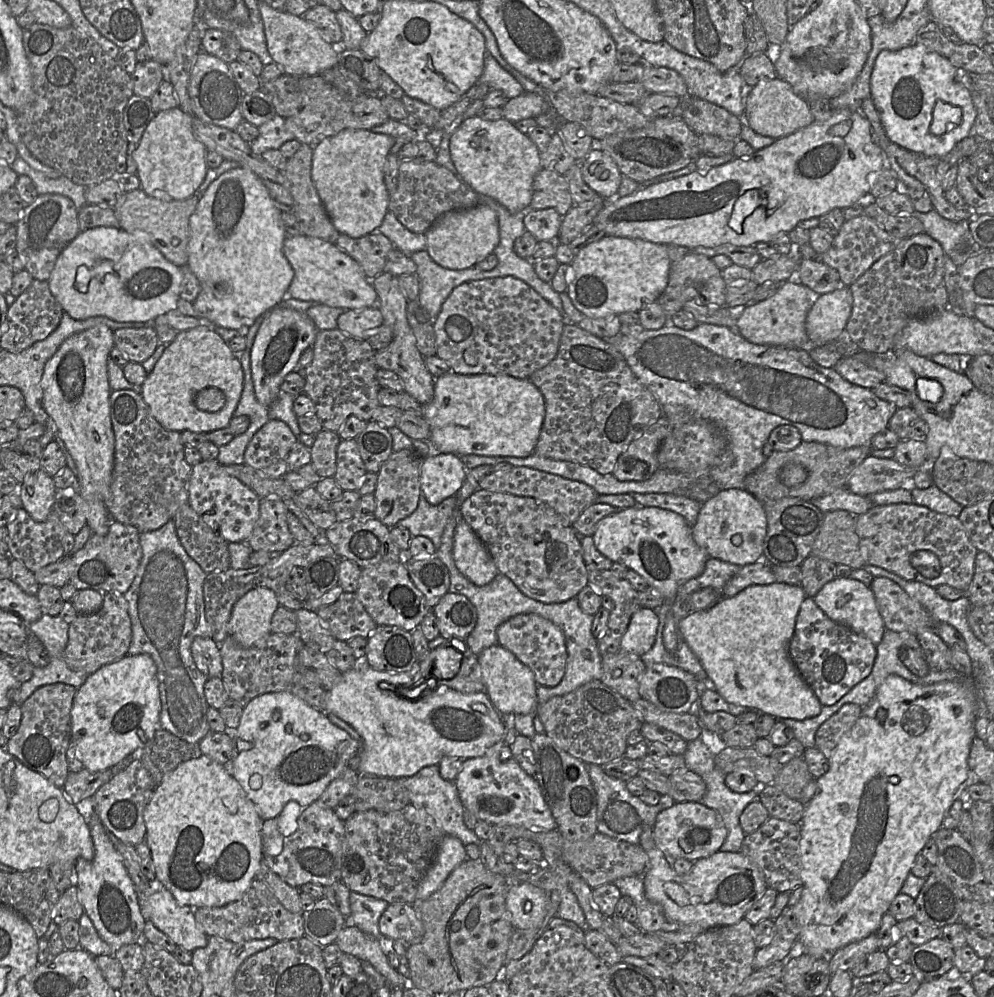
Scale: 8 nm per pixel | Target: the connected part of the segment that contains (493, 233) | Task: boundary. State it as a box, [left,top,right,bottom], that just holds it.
[425,205,500,269]

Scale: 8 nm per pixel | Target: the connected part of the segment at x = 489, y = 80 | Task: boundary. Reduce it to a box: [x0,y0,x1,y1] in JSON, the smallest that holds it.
[477,49,525,99]

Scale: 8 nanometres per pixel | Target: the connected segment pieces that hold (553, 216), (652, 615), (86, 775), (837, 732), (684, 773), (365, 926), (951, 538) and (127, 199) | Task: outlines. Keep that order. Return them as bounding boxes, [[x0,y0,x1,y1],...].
[[524,208,562,241],[620,608,658,656],[62,767,114,806],[815,703,862,760],[668,767,706,802],[345,891,388,941],[856,503,978,593],[114,188,198,267]]

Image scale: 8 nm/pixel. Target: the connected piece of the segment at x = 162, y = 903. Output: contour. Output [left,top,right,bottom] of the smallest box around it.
[139,882,209,951]

